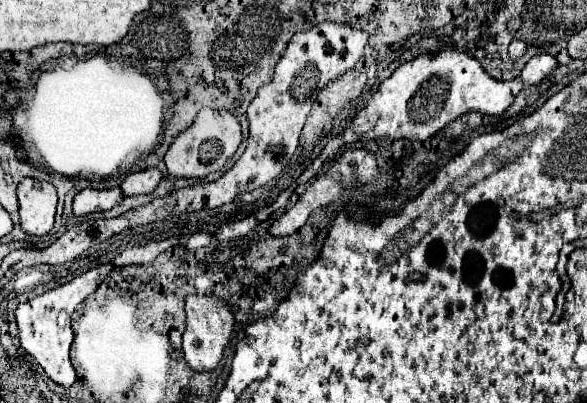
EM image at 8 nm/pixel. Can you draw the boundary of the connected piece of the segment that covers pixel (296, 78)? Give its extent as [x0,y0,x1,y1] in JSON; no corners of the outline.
[82,21,369,244]

